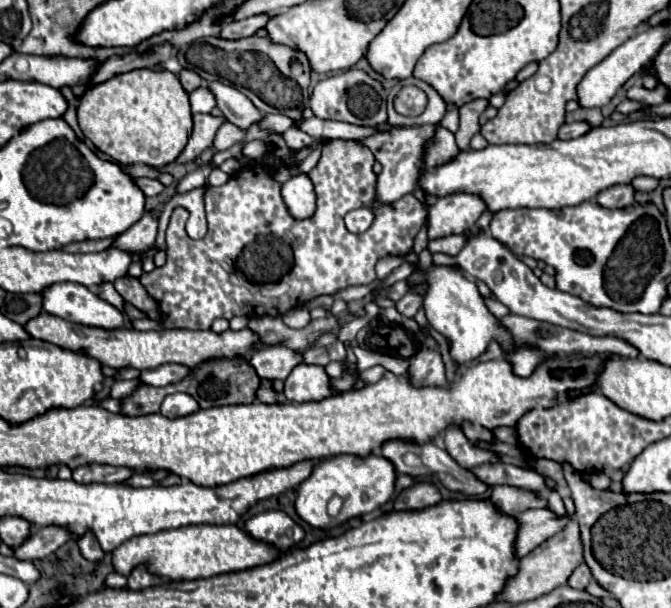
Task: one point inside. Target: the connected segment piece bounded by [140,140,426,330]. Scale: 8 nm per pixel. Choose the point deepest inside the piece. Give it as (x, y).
(246, 217)

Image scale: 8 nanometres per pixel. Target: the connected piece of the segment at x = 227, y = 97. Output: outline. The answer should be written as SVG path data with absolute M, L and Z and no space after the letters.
M218 80L206 82L206 86L208 86L208 90L212 90L212 94L216 98L216 106L220 108L222 116L228 122L236 124L242 130L248 130L252 124L262 122L264 112L260 112L252 104L252 100L248 96L244 96L240 90L236 90L234 86L222 84Z

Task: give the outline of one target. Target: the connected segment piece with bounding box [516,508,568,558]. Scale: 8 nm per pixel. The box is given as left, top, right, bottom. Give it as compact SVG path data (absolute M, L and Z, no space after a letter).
M524 510L516 516L516 522L520 522L520 534L516 534L516 558L526 556L536 546L540 546L550 536L558 534L566 522L568 516L556 518L550 510Z

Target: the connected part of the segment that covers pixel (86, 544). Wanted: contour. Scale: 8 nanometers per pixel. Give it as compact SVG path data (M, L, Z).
M88 532L88 534L84 534L84 536L80 538L78 548L80 548L82 556L84 556L86 560L90 560L90 562L102 562L102 558L104 558L104 552L102 552L100 544L96 542L96 538L92 536L92 532Z

